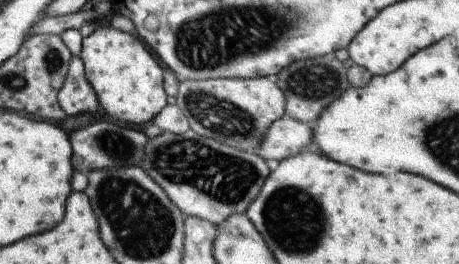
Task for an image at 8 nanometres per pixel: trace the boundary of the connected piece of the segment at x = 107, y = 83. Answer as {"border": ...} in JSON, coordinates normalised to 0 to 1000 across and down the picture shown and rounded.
{"border":[[[218,91],[198,129],[179,144],[170,216],[179,235],[185,295],[233,439],[277,470],[316,470],[329,462],[364,398],[353,265],[298,136]]]}

